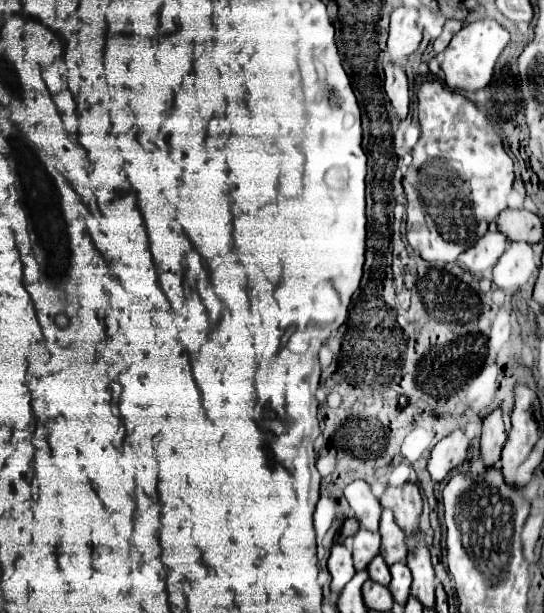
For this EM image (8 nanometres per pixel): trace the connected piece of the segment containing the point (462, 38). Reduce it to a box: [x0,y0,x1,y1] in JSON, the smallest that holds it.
[441,21,509,91]

